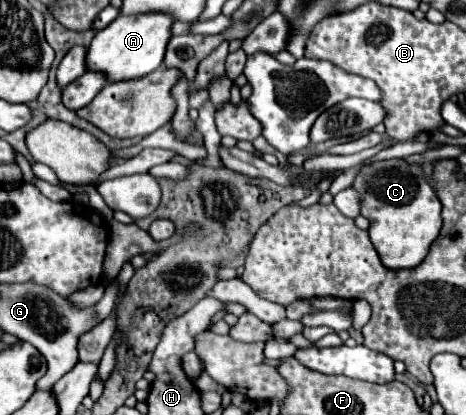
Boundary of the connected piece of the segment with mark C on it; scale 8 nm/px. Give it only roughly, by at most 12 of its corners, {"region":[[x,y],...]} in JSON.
{"region":[[404,159],[354,181],[386,269],[412,269],[440,233],[440,199]]}

